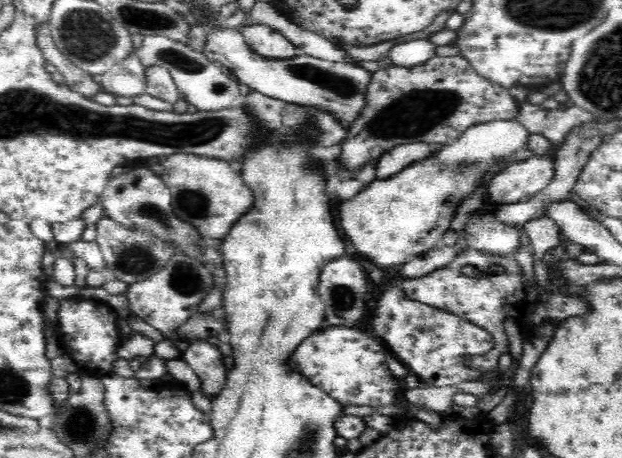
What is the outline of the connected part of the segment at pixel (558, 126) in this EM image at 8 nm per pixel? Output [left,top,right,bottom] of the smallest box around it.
[517,102,597,147]

